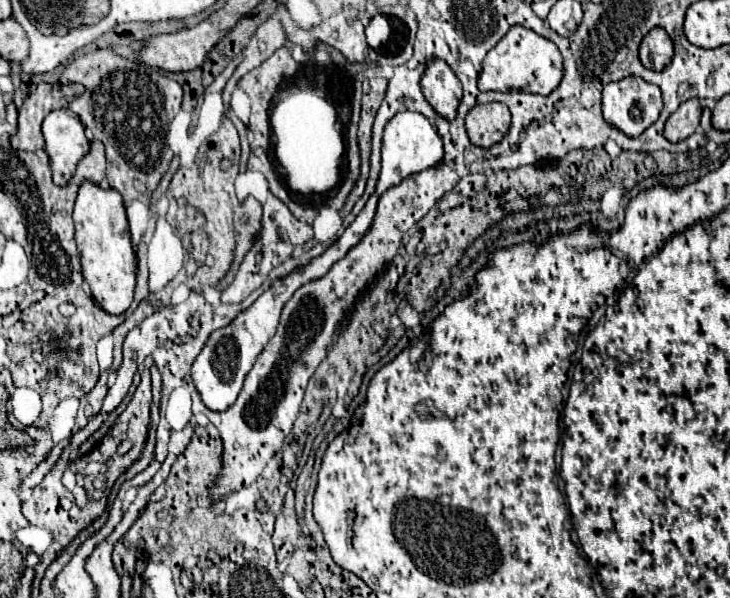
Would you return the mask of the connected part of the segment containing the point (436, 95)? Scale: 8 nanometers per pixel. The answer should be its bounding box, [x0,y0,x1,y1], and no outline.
[420,58,462,120]

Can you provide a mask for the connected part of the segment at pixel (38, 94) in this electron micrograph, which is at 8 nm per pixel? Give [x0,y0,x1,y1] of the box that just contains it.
[10,84,70,150]

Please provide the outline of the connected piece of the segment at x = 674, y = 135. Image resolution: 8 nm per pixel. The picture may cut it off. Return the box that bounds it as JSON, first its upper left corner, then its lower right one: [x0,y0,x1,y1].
[664,98,704,142]

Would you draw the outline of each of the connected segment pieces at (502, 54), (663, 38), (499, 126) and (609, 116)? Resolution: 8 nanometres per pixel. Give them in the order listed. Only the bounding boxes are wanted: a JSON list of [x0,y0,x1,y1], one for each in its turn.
[[478,24,564,96],[640,28,674,70],[466,102,510,148],[602,76,662,138]]

